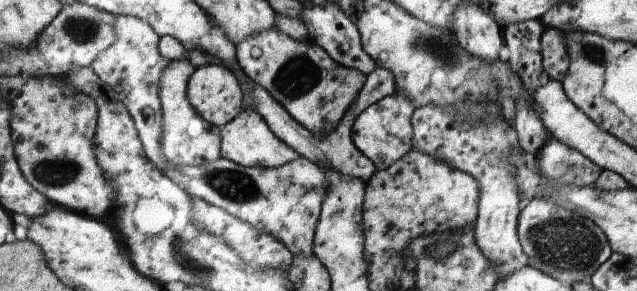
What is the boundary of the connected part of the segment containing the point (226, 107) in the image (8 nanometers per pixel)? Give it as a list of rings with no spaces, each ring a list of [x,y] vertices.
[[[214,64],[204,65],[194,70],[189,76],[186,96],[193,109],[206,122],[219,128],[230,122],[230,119],[233,119],[241,112],[242,103],[244,102],[244,93],[241,90],[237,76],[226,67]]]

